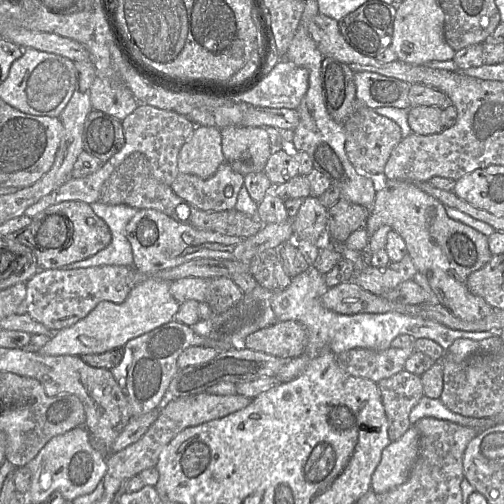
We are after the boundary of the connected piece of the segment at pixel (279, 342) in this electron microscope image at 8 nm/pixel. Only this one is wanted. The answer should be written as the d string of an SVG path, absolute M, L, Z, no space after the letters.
M289 320L258 330L244 341L247 349L291 359L306 353L308 336L300 323Z

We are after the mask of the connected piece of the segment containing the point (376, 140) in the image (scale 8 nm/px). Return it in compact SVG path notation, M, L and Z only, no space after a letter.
M361 107L354 110L344 123L345 151L352 166L372 178L382 179L385 165L393 149L401 141L401 129L393 120L381 116L375 110Z

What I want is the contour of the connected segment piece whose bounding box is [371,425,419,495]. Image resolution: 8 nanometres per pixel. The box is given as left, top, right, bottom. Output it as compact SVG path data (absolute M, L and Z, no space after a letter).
M411 425L398 440L391 442L383 451L381 461L371 479L371 489L383 494L403 484L418 455L419 434Z

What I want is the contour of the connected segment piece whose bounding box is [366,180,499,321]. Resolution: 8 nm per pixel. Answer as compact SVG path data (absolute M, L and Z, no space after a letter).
M383 180L382 182L380 181L379 188L377 189L377 192L375 194L376 195L375 195L374 203L373 203L369 218L366 223L366 231L369 234L369 238L376 230L378 230L381 226L385 226L385 225L389 226L391 230L398 233L406 244L407 253L411 257L417 272L421 273L427 279L432 291L436 295L437 303L443 305L453 315L465 321L480 320L490 315L494 310L499 310L499 309L494 309L483 298L472 294L468 290L467 285L466 285L468 276L472 274L473 272L481 269L485 264L487 264L491 260L493 256L489 250L488 237L486 237L482 233L476 231L475 229L461 222L458 222L456 220L449 218L448 215L446 214L445 206L442 203L440 203L437 199L435 199L434 197L422 191L418 187L417 183L409 182L409 181L384 181Z

